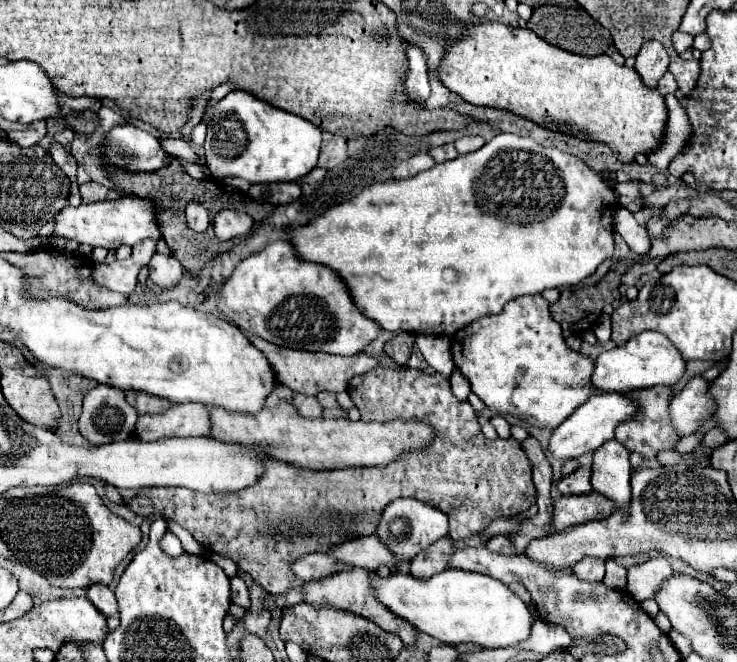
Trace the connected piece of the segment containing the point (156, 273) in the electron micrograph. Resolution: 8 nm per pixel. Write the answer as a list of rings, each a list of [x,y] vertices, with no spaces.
[[[154,253],[154,257],[148,263],[148,269],[150,269],[152,283],[158,285],[160,289],[172,289],[172,287],[176,287],[176,283],[180,283],[180,279],[184,275],[184,267],[172,255]]]

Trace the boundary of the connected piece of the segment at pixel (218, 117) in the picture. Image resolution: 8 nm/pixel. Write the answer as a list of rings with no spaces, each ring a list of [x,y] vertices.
[[[232,91],[212,107],[212,123],[208,121],[208,135],[204,141],[206,167],[212,175],[218,175],[218,179],[240,177],[248,183],[294,183],[316,167],[320,141],[322,131],[314,123],[294,113],[270,107],[266,101],[260,101],[246,91]]]

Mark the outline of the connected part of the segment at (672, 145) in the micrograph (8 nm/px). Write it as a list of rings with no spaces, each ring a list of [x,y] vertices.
[[[672,93],[666,95],[666,105],[668,105],[668,123],[666,123],[666,133],[668,135],[666,135],[662,147],[656,153],[648,155],[648,161],[652,165],[656,165],[658,169],[668,169],[670,161],[676,157],[676,153],[682,151],[682,147],[692,137],[692,127],[688,123],[688,113],[684,111],[680,101]]]

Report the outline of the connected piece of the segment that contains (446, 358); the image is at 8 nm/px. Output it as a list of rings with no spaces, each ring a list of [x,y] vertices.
[[[418,335],[416,345],[422,351],[426,363],[440,375],[450,377],[454,371],[454,363],[450,357],[450,339],[434,337],[434,335]]]

